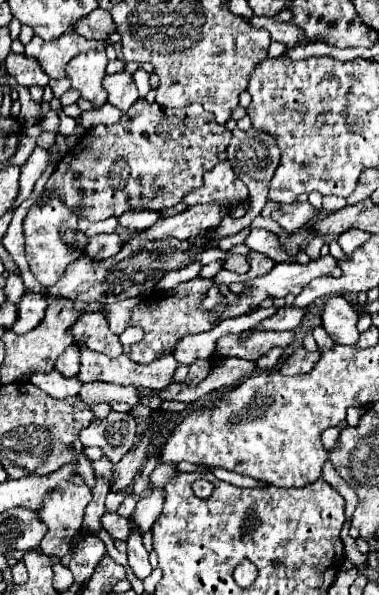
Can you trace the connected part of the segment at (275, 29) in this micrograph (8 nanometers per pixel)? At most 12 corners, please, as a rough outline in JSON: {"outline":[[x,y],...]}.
{"outline":[[251,17],[247,23],[269,31],[271,41],[287,49],[317,41],[295,23]]}

